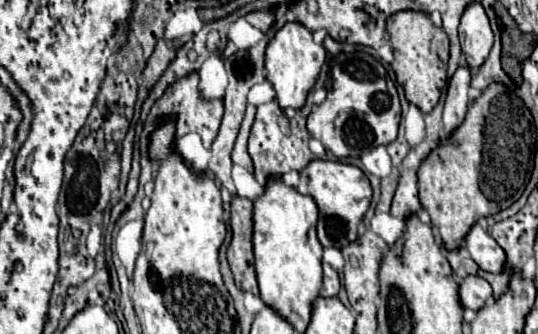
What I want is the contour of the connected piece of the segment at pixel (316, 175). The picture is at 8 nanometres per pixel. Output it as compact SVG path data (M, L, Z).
M310 161L306 169L300 171L298 193L312 197L318 205L318 239L322 247L342 249L358 239L358 225L372 201L370 181L358 167L340 161Z

